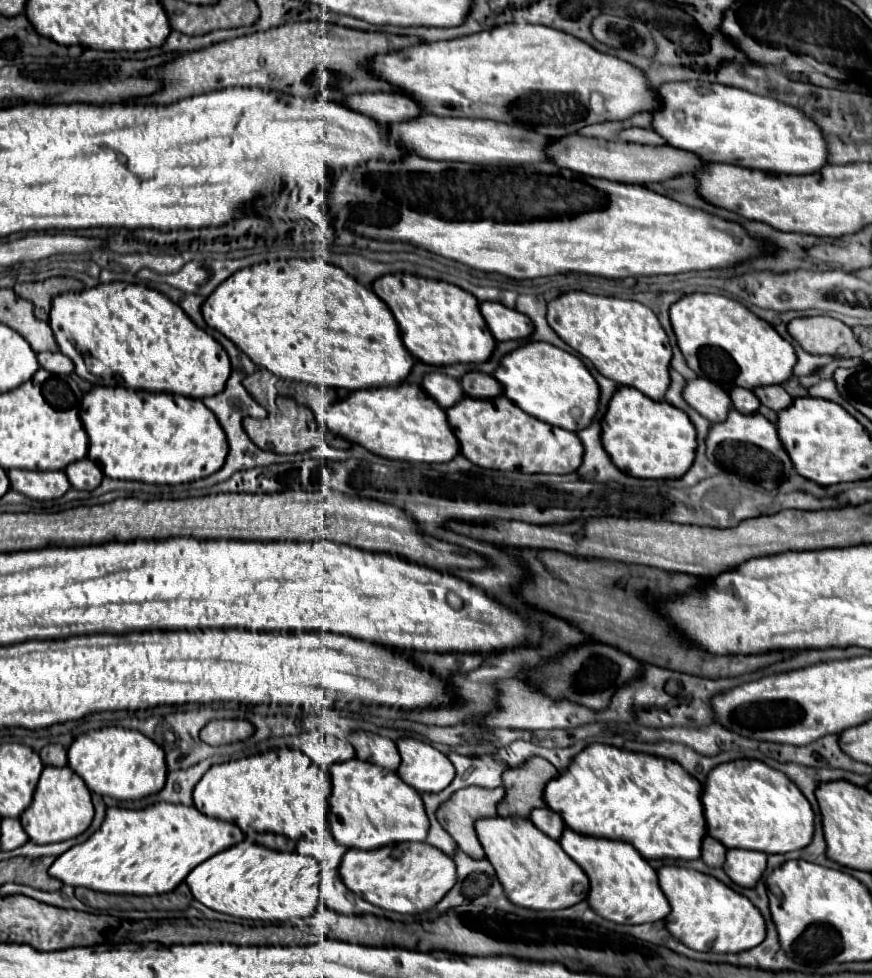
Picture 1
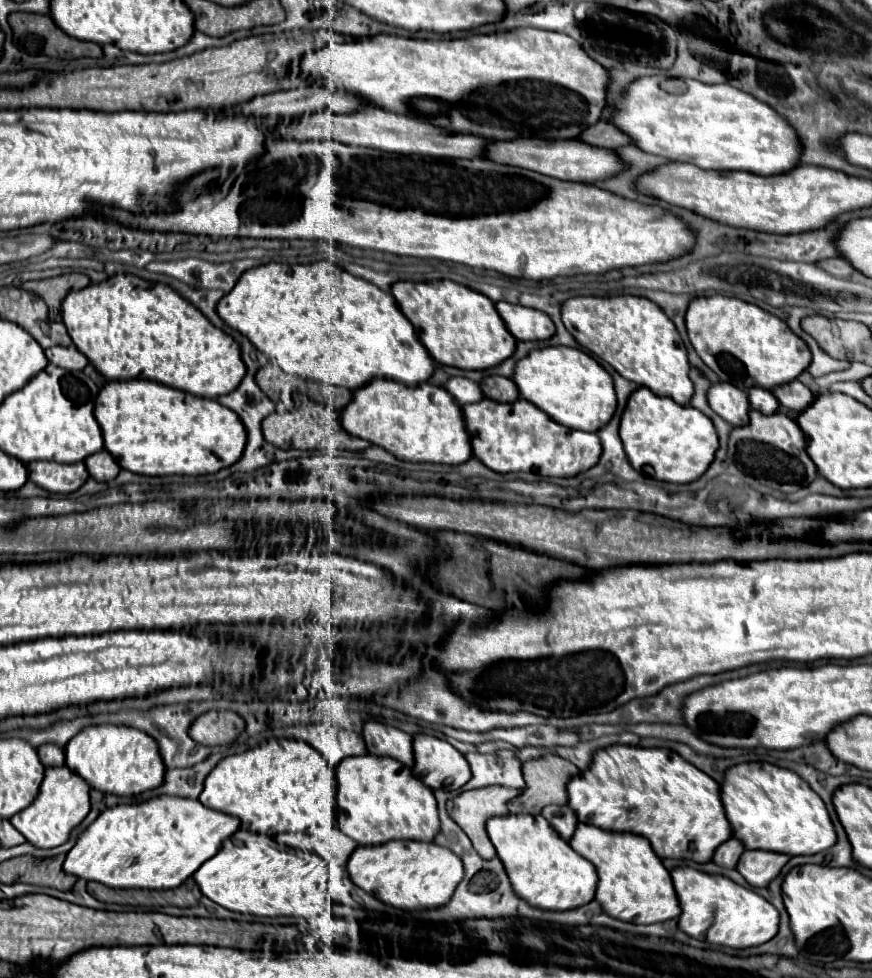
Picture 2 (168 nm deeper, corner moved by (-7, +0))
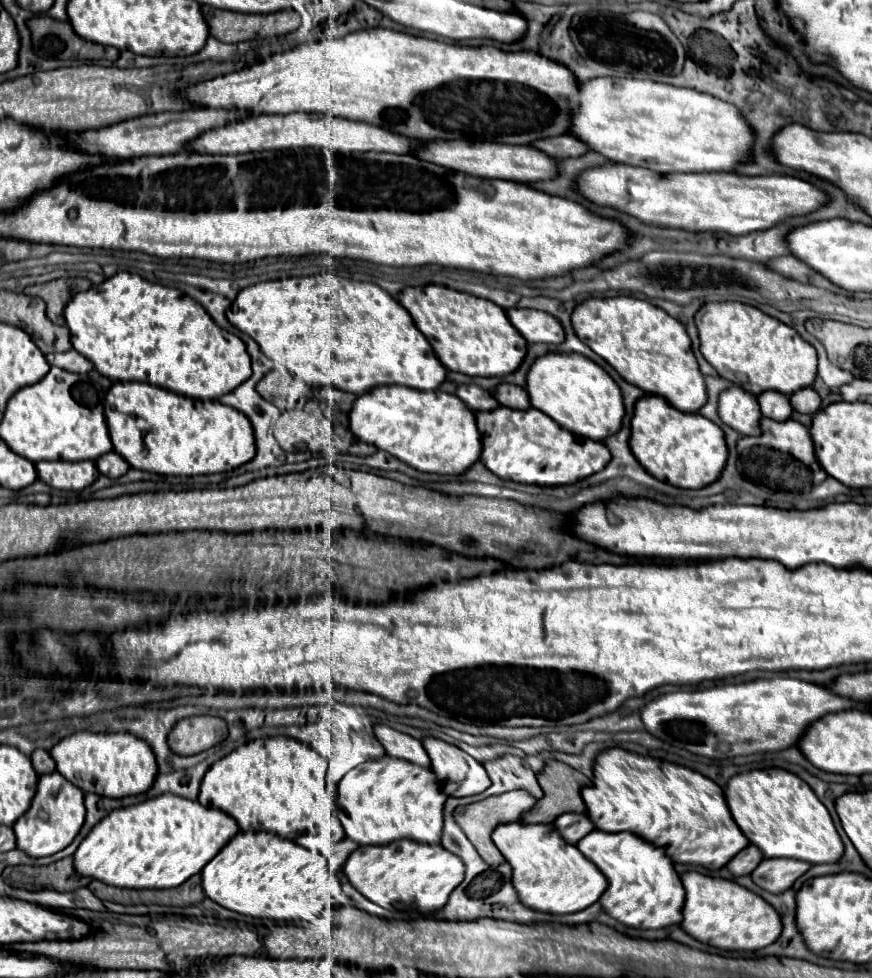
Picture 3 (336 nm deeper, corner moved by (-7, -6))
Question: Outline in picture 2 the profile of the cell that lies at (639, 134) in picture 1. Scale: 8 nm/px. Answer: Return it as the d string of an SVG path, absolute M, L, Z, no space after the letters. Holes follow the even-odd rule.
M599 120L595 126L589 126L589 130L583 130L579 134L579 140L589 144L589 146L597 146L597 148L621 148L629 144L629 138L619 132L613 124Z

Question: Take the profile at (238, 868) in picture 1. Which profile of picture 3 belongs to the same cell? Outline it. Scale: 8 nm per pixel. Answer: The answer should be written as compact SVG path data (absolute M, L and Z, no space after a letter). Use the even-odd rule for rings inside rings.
M239 832L201 870L201 884L219 906L255 918L315 920L327 898L327 860L269 832Z

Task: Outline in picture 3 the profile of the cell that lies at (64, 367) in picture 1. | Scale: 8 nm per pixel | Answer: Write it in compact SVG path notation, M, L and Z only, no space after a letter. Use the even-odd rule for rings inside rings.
M75 350L53 352L53 354L47 356L47 360L49 360L51 366L63 368L63 370L69 370L69 372L75 372L75 374L87 374L87 372L93 370L93 364Z

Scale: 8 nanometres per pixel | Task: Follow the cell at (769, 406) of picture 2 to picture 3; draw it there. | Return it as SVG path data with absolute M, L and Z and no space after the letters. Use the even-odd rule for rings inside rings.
M767 390L767 392L759 394L757 400L759 400L759 406L761 406L761 414L771 418L771 420L777 420L777 422L787 420L791 416L791 412L793 412L787 396L781 394L781 392Z

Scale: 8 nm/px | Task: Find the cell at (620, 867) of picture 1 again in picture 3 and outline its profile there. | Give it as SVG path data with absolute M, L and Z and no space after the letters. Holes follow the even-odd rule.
M601 830L589 832L585 838L581 838L577 842L577 848L585 858L589 858L593 864L597 864L597 868L607 878L609 888L603 892L599 902L605 908L605 912L611 914L615 920L619 920L627 926L641 924L641 928L665 928L665 926L681 922L681 904L685 900L685 890L681 888L681 880L679 880L677 872L673 870L671 860L665 856L665 852L661 852L661 848L657 848L629 832L605 834Z

